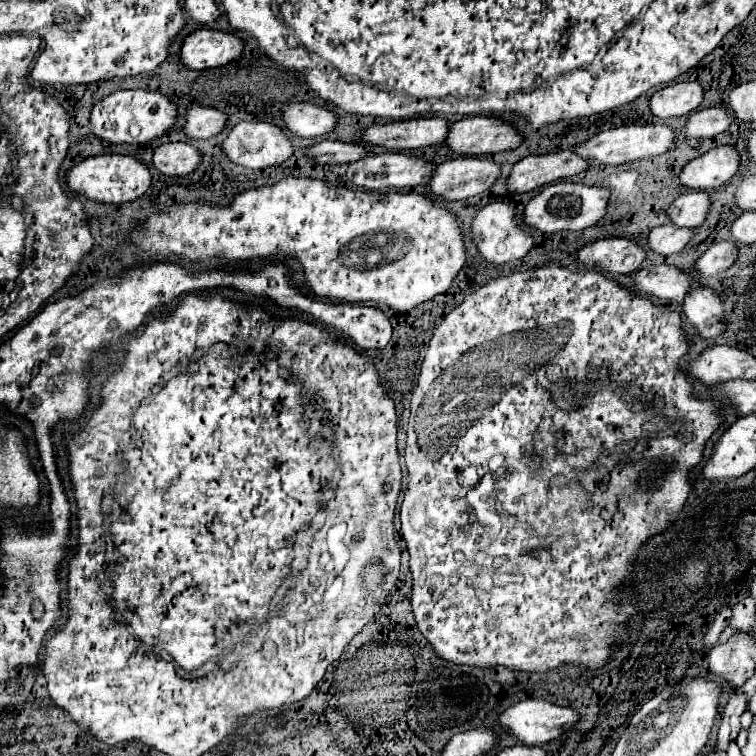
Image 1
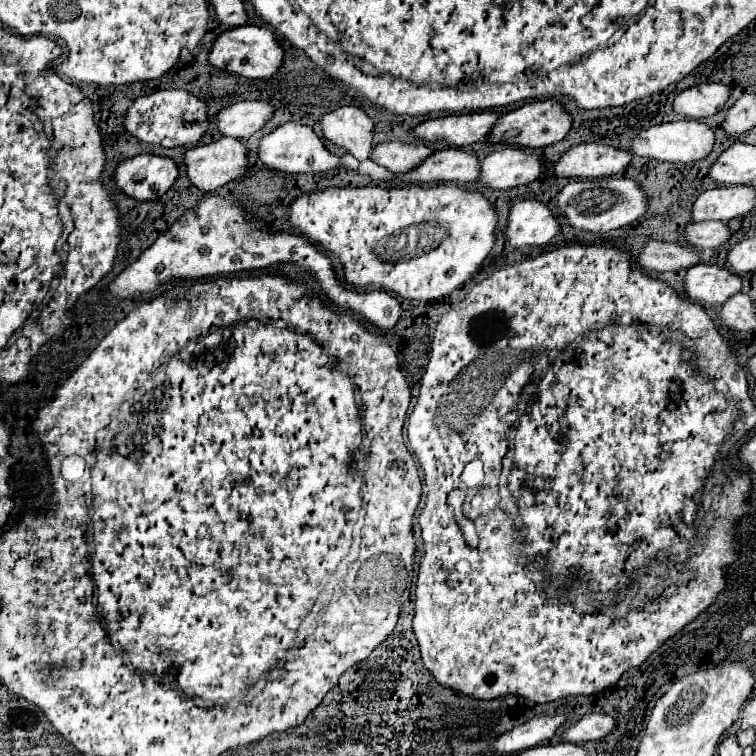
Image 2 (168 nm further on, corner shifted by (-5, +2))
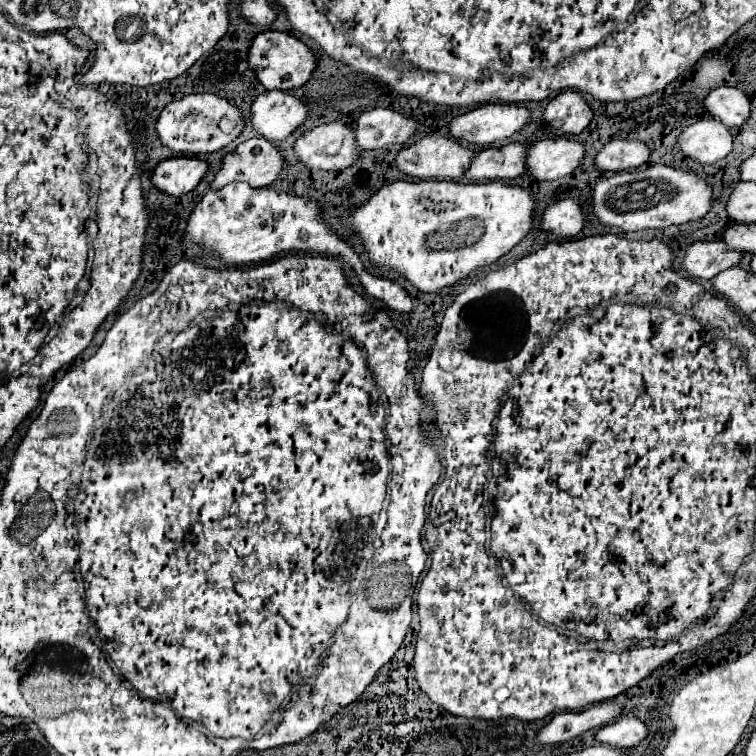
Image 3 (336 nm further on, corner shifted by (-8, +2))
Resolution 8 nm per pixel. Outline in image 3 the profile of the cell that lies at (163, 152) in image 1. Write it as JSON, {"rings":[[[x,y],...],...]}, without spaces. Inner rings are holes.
{"rings":[[[263,137],[243,141],[225,155],[219,171],[209,183],[211,189],[221,189],[231,181],[245,181],[251,187],[265,187],[275,181],[283,165],[279,151]]]}

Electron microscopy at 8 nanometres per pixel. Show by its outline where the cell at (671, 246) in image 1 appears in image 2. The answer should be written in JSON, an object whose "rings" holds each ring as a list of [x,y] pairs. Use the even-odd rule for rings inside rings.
{"rings":[[[702,221],[702,223],[690,223],[684,235],[688,245],[696,249],[718,249],[720,245],[728,243],[732,231],[722,221]]]}

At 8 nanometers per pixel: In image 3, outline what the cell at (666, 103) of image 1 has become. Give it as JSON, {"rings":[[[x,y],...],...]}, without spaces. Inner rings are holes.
{"rings":[[[717,87],[705,97],[703,109],[707,111],[707,115],[719,119],[723,125],[739,127],[743,121],[749,119],[751,101],[741,89]]]}

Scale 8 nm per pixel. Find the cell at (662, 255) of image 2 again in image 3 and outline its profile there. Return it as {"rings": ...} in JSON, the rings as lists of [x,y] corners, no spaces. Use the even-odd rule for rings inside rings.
{"rings":[[[697,241],[685,249],[683,271],[689,277],[711,279],[719,271],[737,265],[741,257],[741,251],[727,249],[721,241]]]}

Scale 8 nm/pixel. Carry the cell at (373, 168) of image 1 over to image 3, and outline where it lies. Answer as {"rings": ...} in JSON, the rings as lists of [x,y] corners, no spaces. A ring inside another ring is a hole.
{"rings":[[[509,143],[503,147],[491,147],[473,155],[471,165],[465,171],[469,181],[503,181],[525,175],[523,159],[525,145]]]}

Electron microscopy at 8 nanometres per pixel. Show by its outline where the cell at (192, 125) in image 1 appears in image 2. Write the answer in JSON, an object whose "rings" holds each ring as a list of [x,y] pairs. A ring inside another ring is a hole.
{"rings":[[[240,101],[216,115],[216,127],[222,135],[246,139],[258,133],[274,115],[276,107],[270,101]]]}

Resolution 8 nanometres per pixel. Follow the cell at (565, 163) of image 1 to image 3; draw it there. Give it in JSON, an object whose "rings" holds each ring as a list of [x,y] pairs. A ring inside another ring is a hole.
{"rings":[[[615,139],[609,141],[593,159],[593,165],[601,171],[625,171],[635,169],[649,159],[649,149],[641,141],[625,141]]]}

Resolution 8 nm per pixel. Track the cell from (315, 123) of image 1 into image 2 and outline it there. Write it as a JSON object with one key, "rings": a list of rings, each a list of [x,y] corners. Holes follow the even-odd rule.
{"rings":[[[340,107],[322,119],[326,139],[344,147],[360,163],[368,159],[372,147],[374,121],[358,107]]]}

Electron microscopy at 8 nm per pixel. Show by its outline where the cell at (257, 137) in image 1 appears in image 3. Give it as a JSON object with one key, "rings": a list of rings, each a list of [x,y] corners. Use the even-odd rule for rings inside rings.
{"rings":[[[343,121],[317,125],[309,131],[303,131],[293,143],[293,151],[307,169],[325,171],[341,171],[359,157],[355,133]]]}

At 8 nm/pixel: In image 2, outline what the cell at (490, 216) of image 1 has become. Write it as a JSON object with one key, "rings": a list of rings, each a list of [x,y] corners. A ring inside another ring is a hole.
{"rings":[[[526,199],[512,207],[510,223],[506,227],[506,243],[512,247],[522,245],[548,245],[560,233],[558,217],[540,201]]]}

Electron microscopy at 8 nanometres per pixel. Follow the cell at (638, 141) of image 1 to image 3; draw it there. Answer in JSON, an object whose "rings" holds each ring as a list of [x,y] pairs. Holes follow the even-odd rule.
{"rings":[[[701,119],[683,129],[677,139],[677,147],[685,157],[699,163],[715,163],[731,151],[733,139],[729,127],[717,119]]]}

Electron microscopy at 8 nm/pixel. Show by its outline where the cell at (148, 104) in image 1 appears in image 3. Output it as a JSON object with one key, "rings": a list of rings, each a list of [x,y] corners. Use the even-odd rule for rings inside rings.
{"rings":[[[211,93],[183,95],[181,99],[171,101],[169,105],[163,107],[155,123],[155,131],[165,147],[169,147],[173,153],[195,153],[195,155],[219,151],[221,147],[229,145],[241,133],[241,129],[243,129],[241,111],[229,101]]]}

